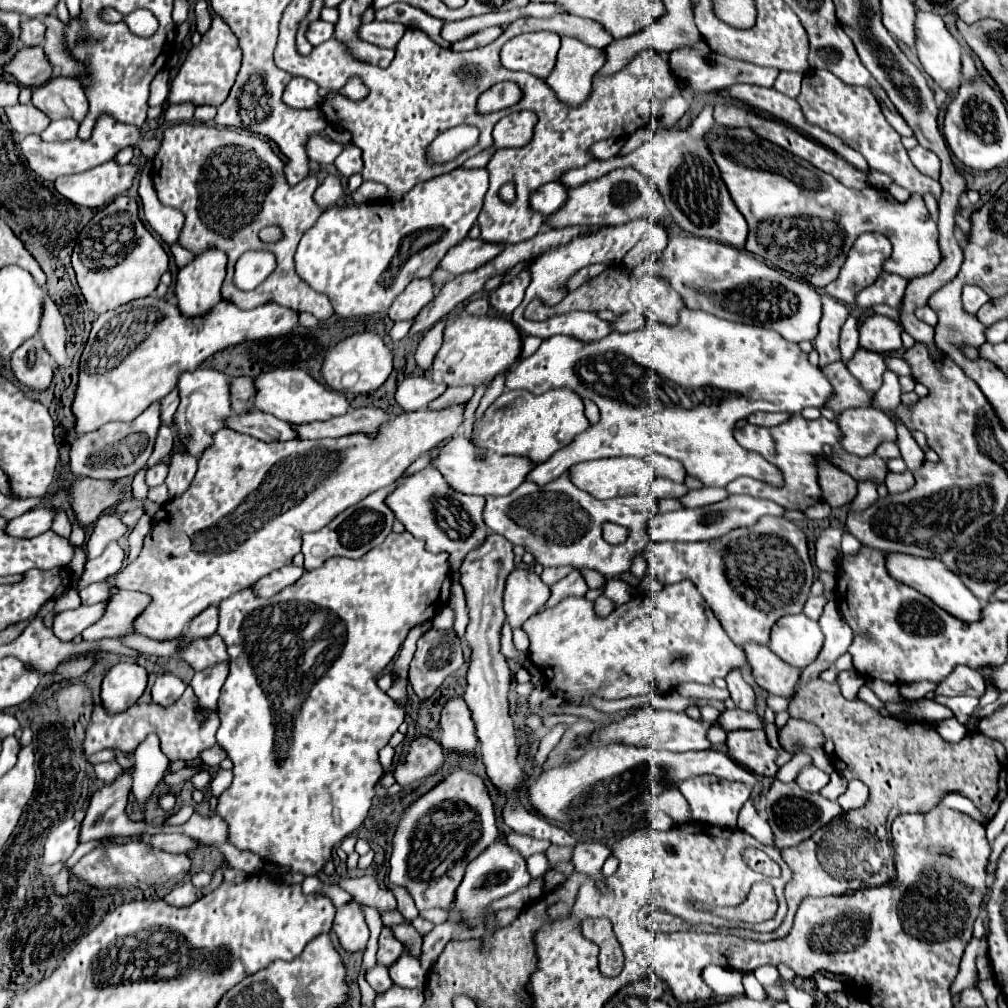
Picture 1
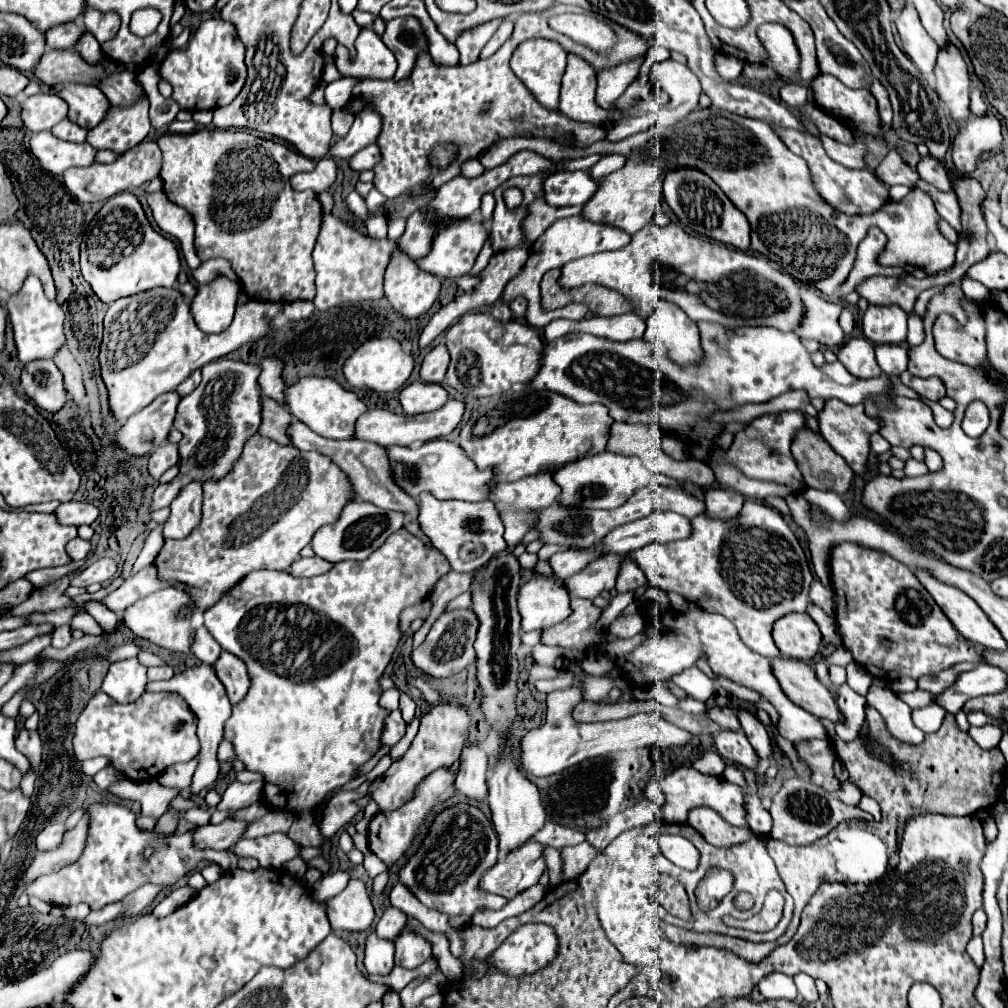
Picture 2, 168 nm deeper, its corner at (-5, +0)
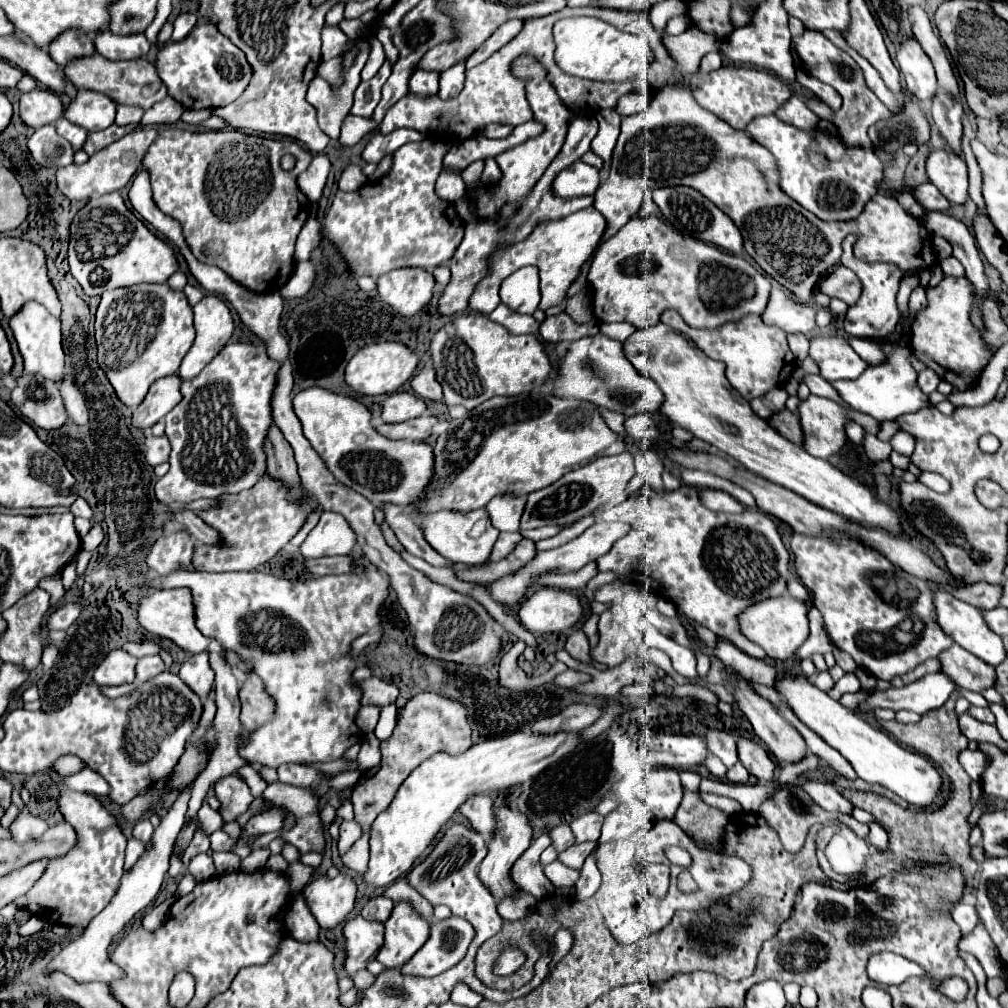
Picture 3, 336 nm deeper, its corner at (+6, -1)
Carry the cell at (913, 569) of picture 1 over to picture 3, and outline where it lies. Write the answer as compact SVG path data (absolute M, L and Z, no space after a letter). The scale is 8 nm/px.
M933 585L933 605L935 605L935 611L937 611L937 623L941 625L941 629L957 645L961 645L963 649L967 649L969 653L977 655L979 659L983 659L989 665L999 665L1005 659L1005 643L1003 643L1003 639L997 637L991 629L987 629L981 613L973 605L953 597L947 589L935 587L935 585Z

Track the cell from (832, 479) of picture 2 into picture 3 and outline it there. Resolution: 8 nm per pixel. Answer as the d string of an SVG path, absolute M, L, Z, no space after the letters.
M783 409L781 413L775 413L769 419L769 425L779 435L783 435L787 441L793 441L795 445L803 445L805 443L805 437L803 437L803 431L801 431L801 425L799 425L799 417L795 413L791 413L789 409Z

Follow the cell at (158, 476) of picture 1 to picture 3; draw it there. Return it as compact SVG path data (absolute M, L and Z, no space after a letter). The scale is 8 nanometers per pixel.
M147 437L145 459L151 467L155 467L159 463L165 463L169 459L169 451L171 451L171 445L169 445L167 437Z

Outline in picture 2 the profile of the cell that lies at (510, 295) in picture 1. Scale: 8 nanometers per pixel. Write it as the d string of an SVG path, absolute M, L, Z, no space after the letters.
M518 296L518 298L514 298L514 300L510 302L510 310L514 312L514 320L518 320L518 322L524 322L526 308L528 308L528 300L522 298L522 296Z

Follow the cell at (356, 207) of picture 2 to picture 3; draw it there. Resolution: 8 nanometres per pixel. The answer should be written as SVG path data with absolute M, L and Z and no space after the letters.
M433 137L403 145L395 151L393 167L385 179L365 183L353 193L337 191L325 221L320 223L317 218L309 218L301 229L295 245L295 259L309 259L311 251L321 241L321 233L325 233L341 249L355 277L365 273L379 277L399 267L421 267L431 271L451 261L463 241L465 223L455 213L455 207L441 201L433 189L443 171L443 157L447 151L449 143Z

